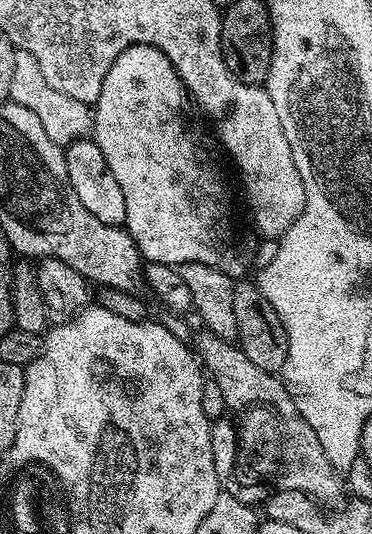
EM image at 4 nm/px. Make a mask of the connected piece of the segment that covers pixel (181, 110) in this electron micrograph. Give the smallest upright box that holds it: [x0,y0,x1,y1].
[92,45,247,279]

